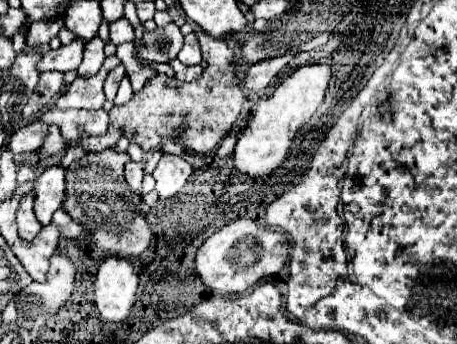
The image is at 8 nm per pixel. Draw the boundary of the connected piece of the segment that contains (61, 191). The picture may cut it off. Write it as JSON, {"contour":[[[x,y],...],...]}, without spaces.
{"contour":[[[53,166],[43,170],[43,174],[35,180],[35,216],[47,226],[51,222],[51,214],[61,208],[65,198],[65,170],[61,166]]]}

